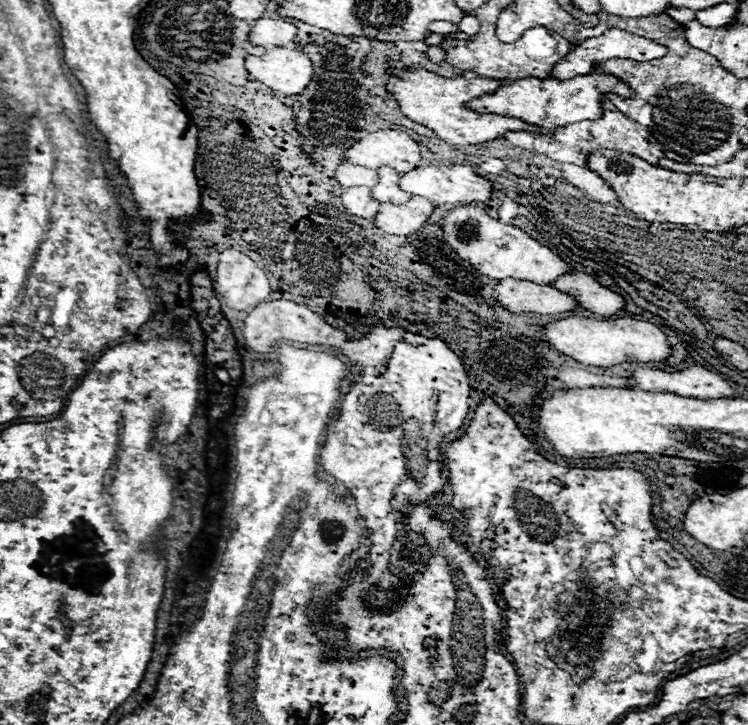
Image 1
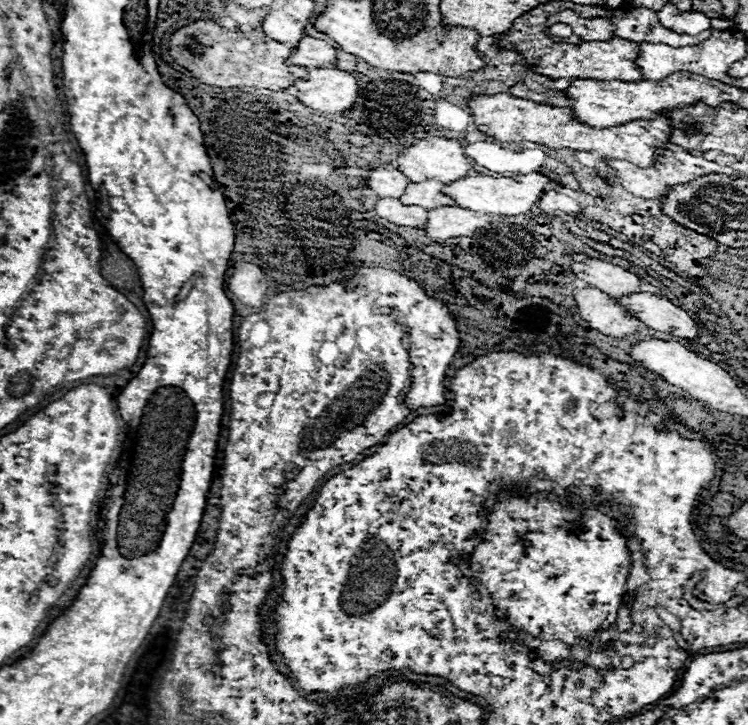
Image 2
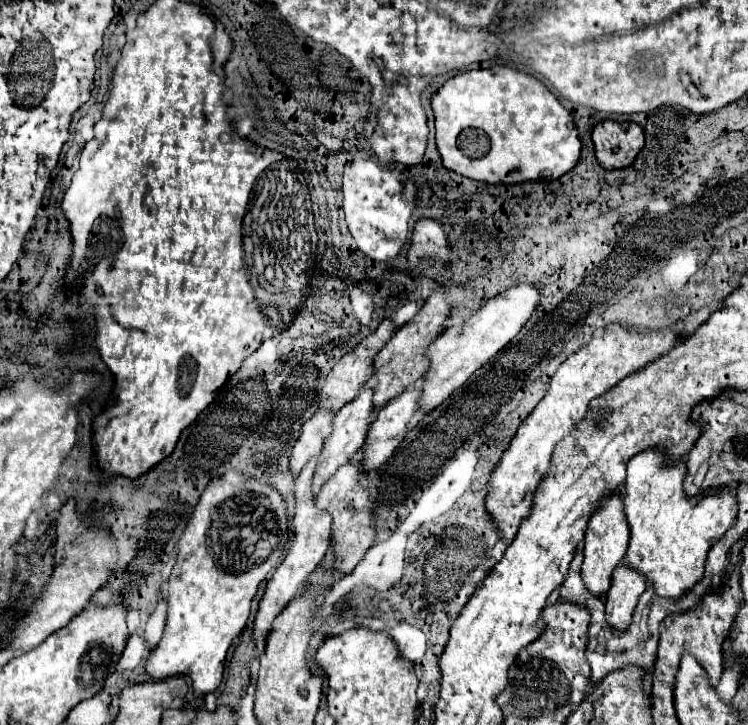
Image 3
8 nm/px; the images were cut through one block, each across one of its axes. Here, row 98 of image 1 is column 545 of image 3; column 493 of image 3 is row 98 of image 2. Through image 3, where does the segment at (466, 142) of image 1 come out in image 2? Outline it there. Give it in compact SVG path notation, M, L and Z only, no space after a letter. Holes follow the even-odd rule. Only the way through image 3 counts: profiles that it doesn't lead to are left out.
M512 94L474 96L470 100L470 110L478 130L482 130L484 134L500 142L518 142L518 144L534 142L554 150L560 150L560 148L586 150L586 152L596 152L604 158L626 160L636 166L654 166L656 156L660 154L660 150L666 150L666 144L670 142L670 134L672 134L670 120L662 116L656 120L642 120L642 122L638 120L638 122L628 122L612 128L592 128L576 120L570 108L552 108L532 100L516 98Z

